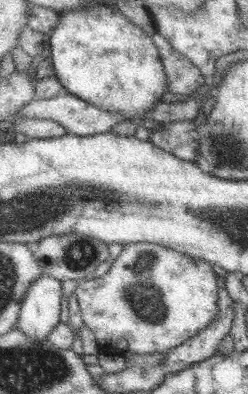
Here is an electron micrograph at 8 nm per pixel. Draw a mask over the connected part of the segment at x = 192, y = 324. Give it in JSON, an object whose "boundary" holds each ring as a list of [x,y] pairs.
{"boundary":[[[137,242],[124,244],[108,272],[99,278],[81,280],[74,293],[80,304],[82,320],[94,333],[99,352],[114,355],[130,352],[148,357],[153,353],[168,353],[179,348],[179,345],[195,338],[203,329],[210,328],[219,314],[222,284],[211,262],[175,251],[172,247]]]}

